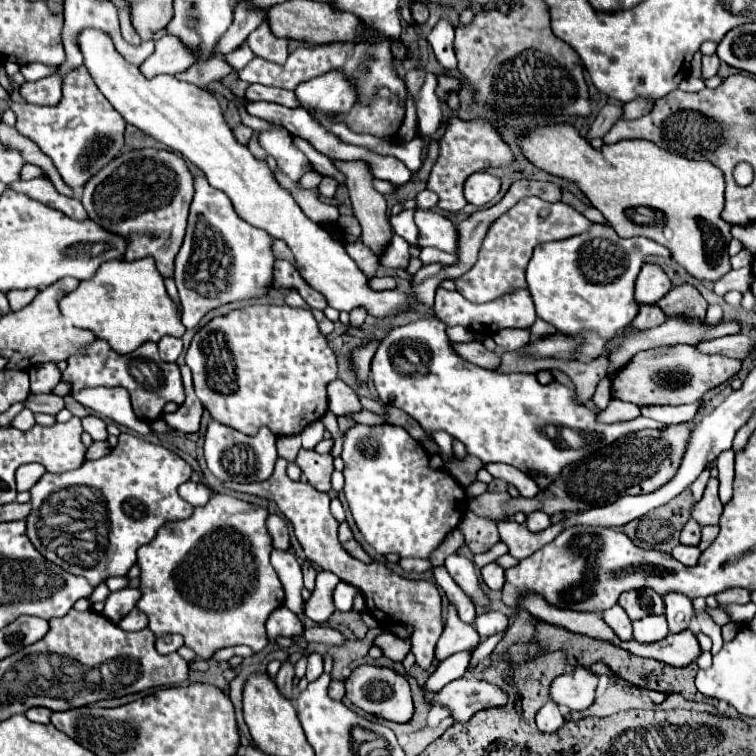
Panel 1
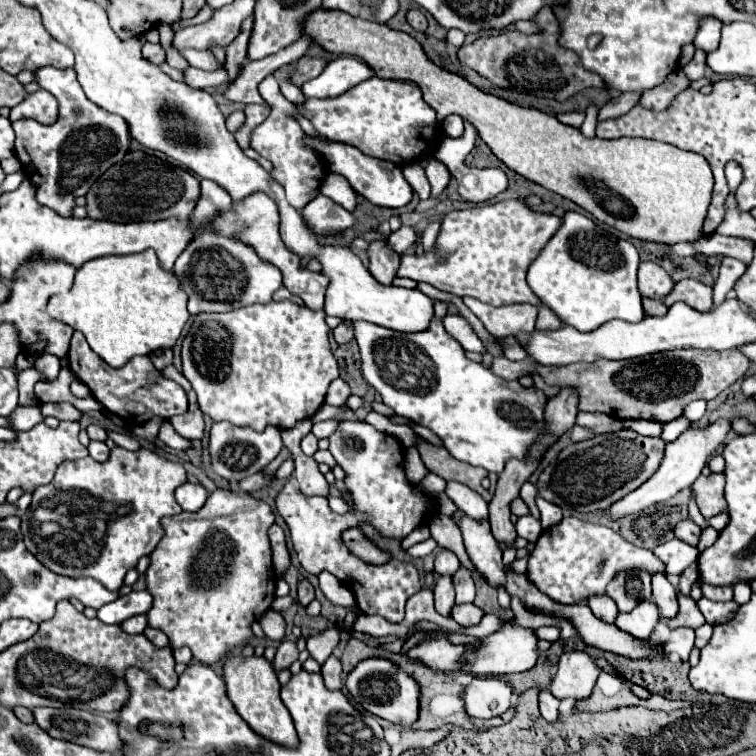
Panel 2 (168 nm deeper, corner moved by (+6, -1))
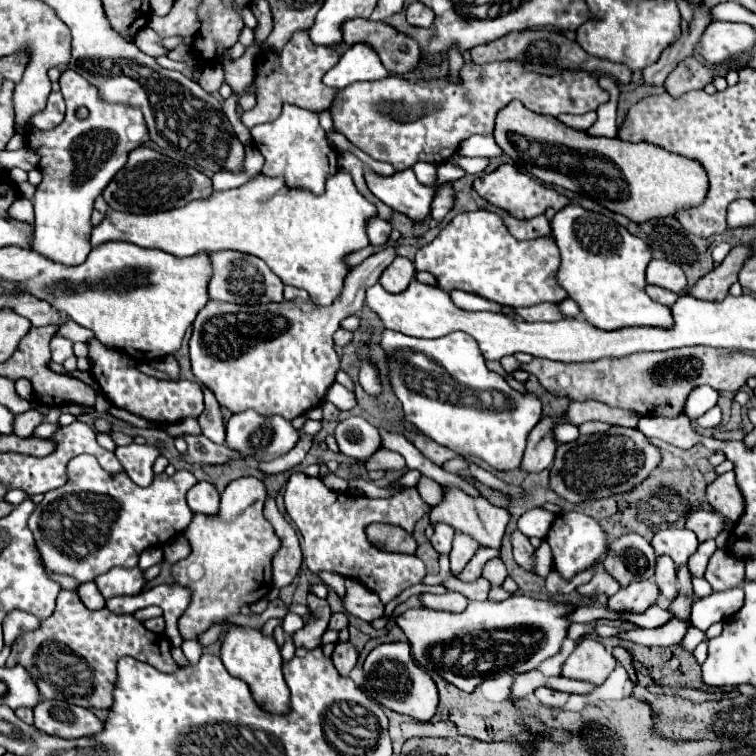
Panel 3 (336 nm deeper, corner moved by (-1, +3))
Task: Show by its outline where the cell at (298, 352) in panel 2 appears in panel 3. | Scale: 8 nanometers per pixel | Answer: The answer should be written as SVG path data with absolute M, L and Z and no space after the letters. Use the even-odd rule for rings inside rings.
M384 246L354 266L346 276L342 296L328 308L320 308L312 300L260 306L210 300L198 312L192 328L190 360L194 376L214 392L220 406L232 412L252 408L264 416L280 414L294 420L308 408L318 406L340 368L332 334L340 328L340 320L360 312L366 290L378 282L394 256L394 248Z

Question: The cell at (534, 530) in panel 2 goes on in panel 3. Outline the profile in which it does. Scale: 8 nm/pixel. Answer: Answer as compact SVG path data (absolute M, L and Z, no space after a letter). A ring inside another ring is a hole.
M532 508L532 510L526 510L520 520L518 520L518 530L522 534L526 534L528 538L530 536L536 536L536 538L546 538L550 526L552 526L552 520L554 520L554 514L544 510L544 508Z

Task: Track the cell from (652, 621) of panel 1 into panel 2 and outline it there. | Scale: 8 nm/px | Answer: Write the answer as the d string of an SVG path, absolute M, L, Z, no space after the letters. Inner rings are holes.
M641 602L635 610L623 614L619 612L615 626L619 630L625 630L629 634L633 634L635 638L649 638L653 628L659 622L659 610L653 602Z

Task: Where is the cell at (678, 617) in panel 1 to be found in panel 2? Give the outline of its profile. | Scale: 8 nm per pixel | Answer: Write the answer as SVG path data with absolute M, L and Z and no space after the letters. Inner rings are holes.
M655 574L653 576L653 602L659 608L659 614L663 618L675 618L679 612L679 604L677 604L677 590L675 586L663 576L663 574Z

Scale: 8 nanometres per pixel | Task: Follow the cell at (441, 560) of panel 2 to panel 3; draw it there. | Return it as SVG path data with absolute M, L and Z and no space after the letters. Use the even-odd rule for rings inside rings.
M440 522L440 524L432 526L432 528L434 528L434 534L432 534L432 538L430 538L432 546L434 546L438 552L442 552L442 554L450 554L450 550L452 550L452 538L454 538L452 526Z

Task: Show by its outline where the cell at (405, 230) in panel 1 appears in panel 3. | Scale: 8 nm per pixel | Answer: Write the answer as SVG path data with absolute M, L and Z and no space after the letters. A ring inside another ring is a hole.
M379 216L371 218L366 226L366 232L370 244L375 246L386 244L389 240L391 231L391 224L382 220Z

